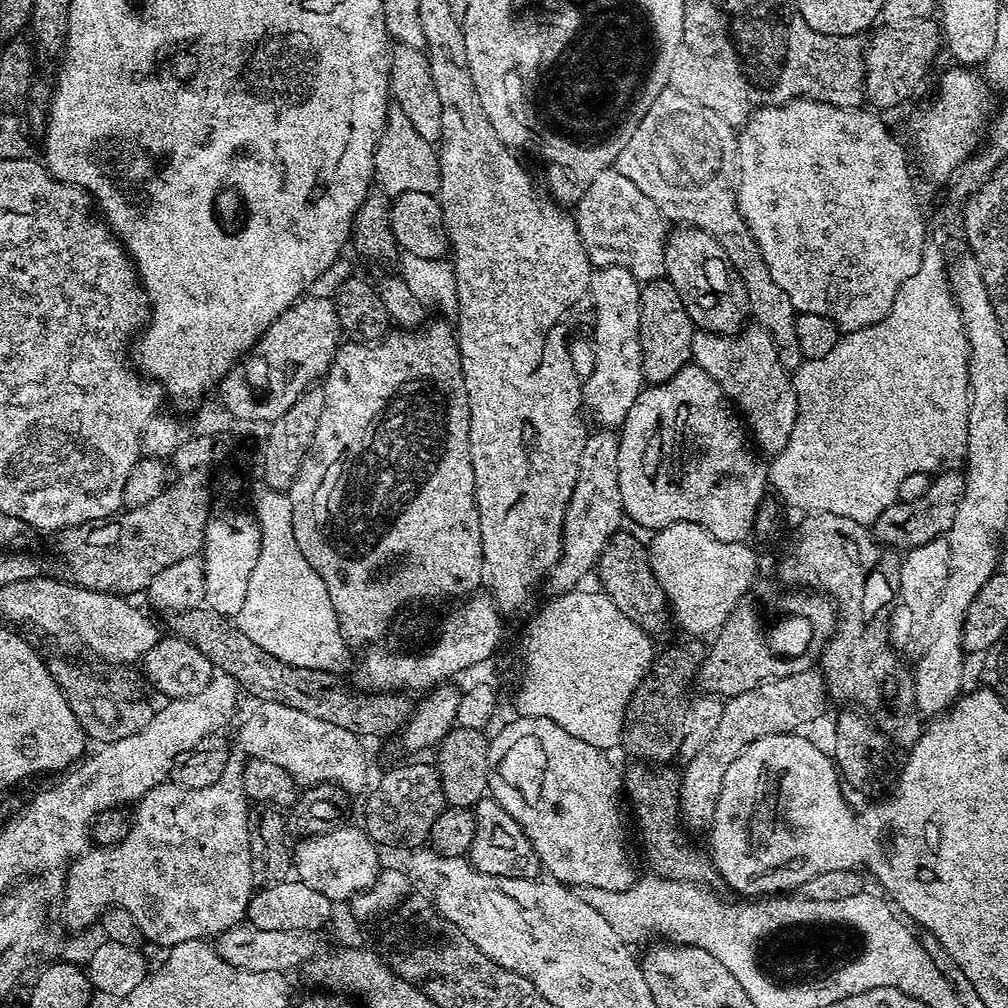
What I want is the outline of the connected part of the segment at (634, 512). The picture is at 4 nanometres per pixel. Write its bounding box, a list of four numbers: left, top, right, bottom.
[618,362,769,544]

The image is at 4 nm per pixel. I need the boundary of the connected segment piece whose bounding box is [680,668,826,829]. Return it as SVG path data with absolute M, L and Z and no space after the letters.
M808 669L786 678L768 680L765 684L754 686L754 690L746 690L746 694L729 696L724 700L722 718L718 721L718 726L713 730L713 736L705 744L700 745L693 751L693 756L689 758L688 765L682 768L680 778L680 819L689 829L709 827L712 815L716 809L716 799L722 790L722 778L726 778L726 766L738 758L747 744L752 744L764 736L775 736L777 734L792 734L803 724L808 724L811 720L816 720L824 712L824 700L826 701L826 685L824 677L815 669Z

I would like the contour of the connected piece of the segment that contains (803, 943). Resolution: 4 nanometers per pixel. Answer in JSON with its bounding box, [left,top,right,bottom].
[758,920,872,988]

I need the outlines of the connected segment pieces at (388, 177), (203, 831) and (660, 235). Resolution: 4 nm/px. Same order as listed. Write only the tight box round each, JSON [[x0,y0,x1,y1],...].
[[374,106,440,198],[59,764,254,950],[574,166,670,282]]

